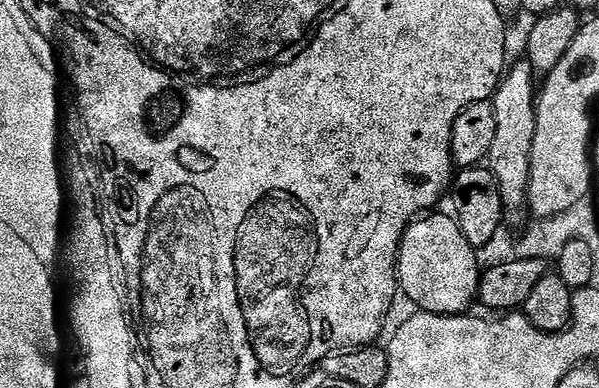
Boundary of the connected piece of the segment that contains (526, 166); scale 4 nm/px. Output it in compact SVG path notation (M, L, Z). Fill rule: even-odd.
M520 58L516 65L505 71L503 80L496 88L491 102L494 106L494 143L486 167L500 184L502 206L507 227L520 230L529 223L530 209L530 154L534 154L534 130L536 129L536 101L538 99L538 73L527 59ZM537 80L537 84L536 84Z

